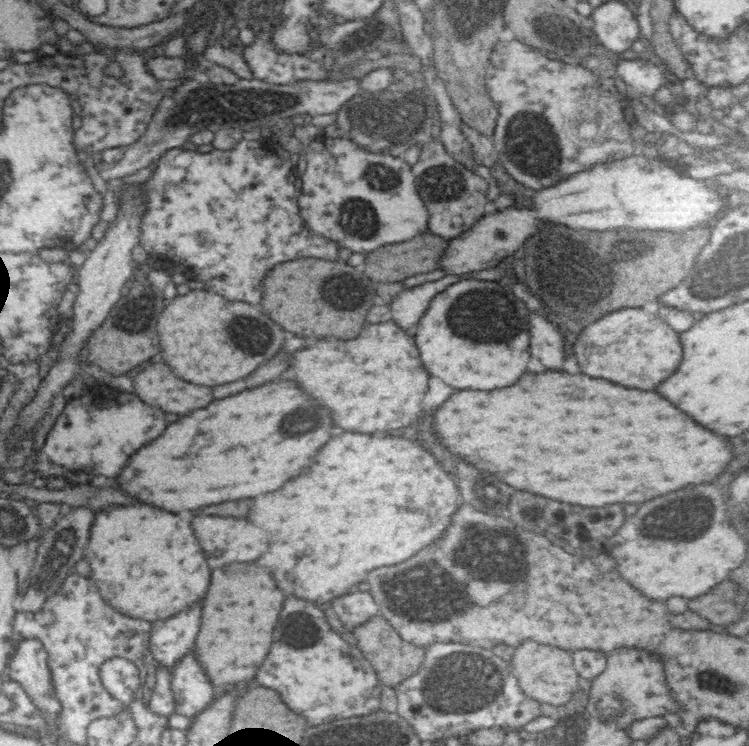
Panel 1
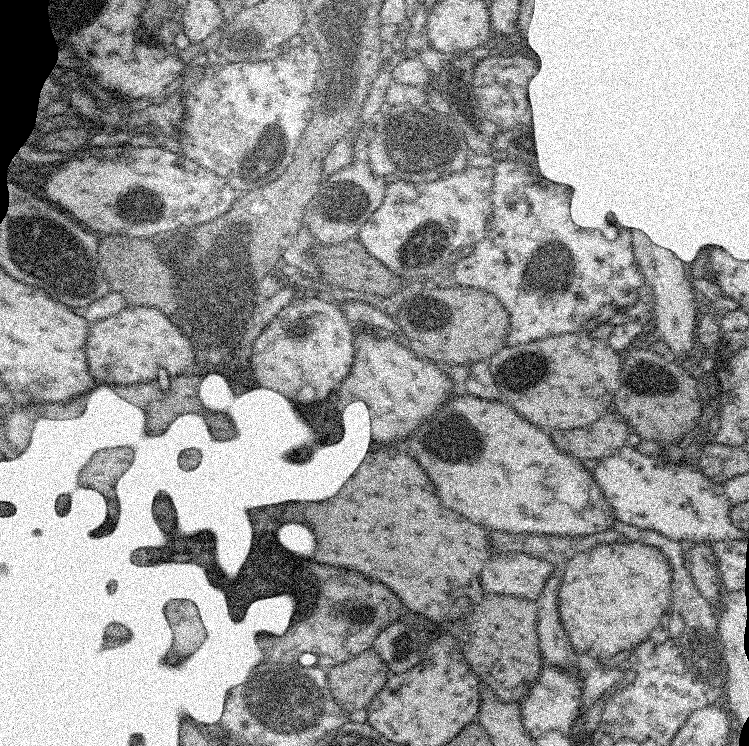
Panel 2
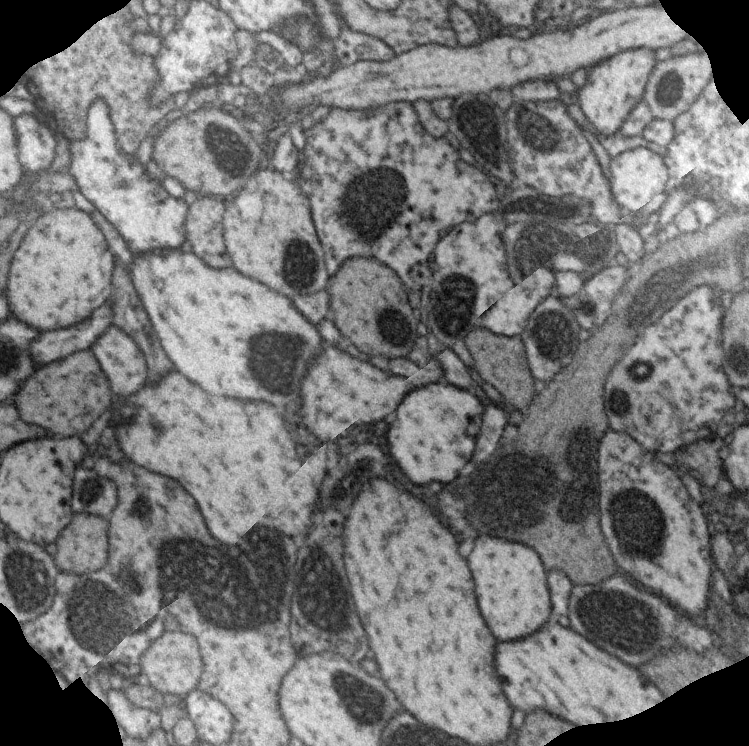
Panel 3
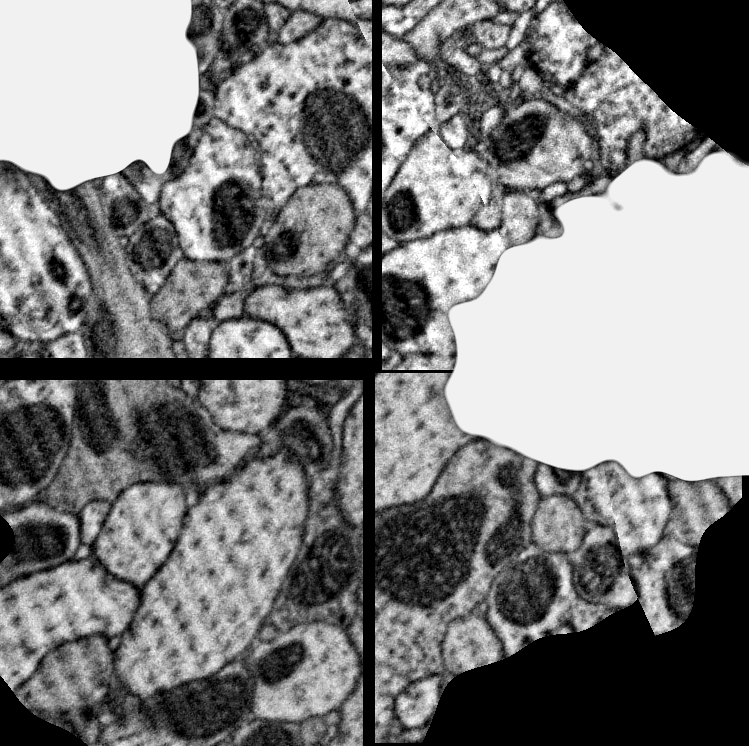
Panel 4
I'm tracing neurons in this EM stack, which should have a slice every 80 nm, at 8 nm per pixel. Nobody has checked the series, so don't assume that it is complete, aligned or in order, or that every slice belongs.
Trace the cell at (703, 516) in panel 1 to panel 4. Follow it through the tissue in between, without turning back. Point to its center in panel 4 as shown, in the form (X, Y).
(312, 669)

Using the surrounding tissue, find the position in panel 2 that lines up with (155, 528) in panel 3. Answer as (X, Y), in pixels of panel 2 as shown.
(341, 613)

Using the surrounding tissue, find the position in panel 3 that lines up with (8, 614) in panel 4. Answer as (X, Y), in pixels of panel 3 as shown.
(628, 698)

